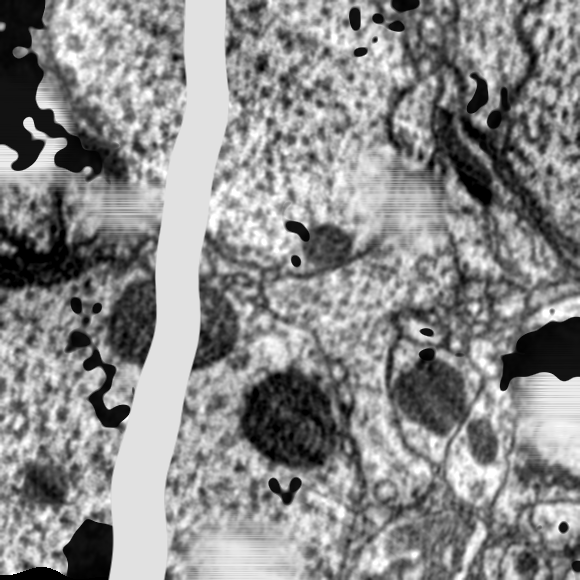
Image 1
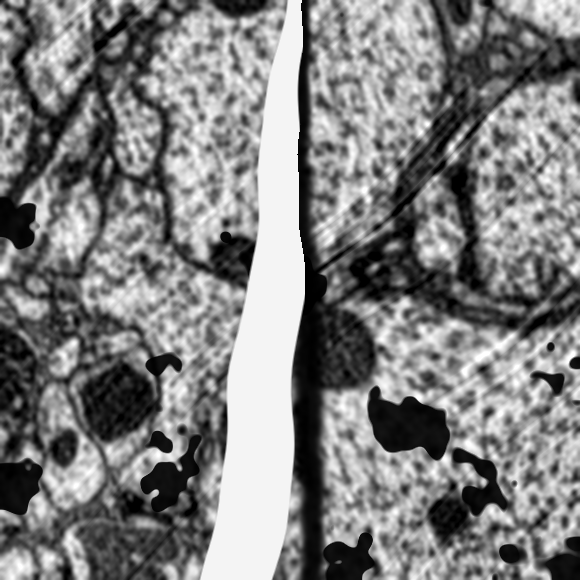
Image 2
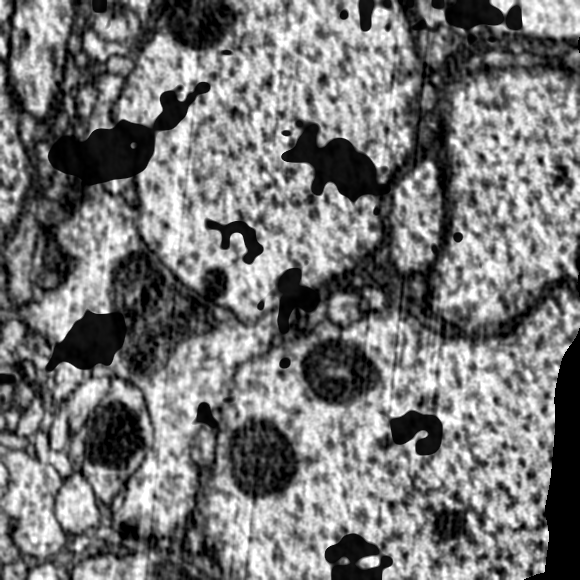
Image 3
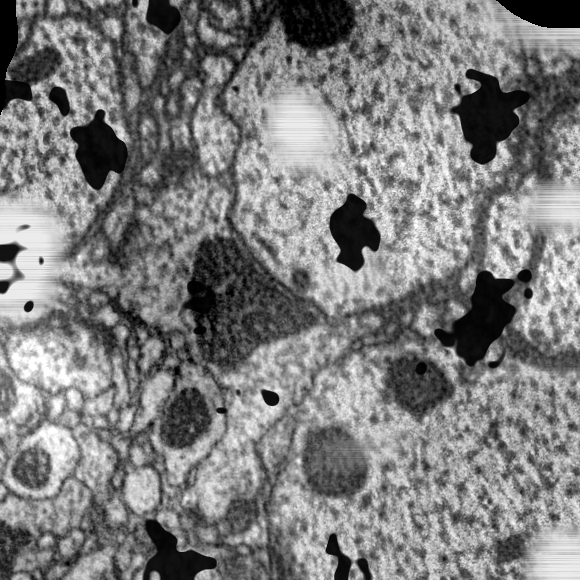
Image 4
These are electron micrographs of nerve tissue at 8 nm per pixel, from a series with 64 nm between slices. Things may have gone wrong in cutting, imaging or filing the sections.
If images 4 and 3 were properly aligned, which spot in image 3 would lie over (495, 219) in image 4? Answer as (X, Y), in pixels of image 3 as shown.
(401, 203)

